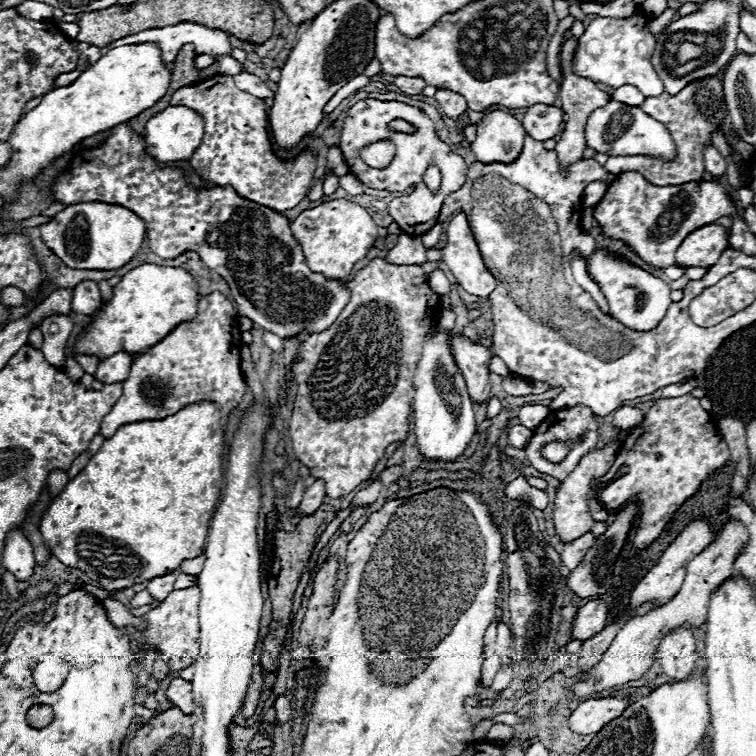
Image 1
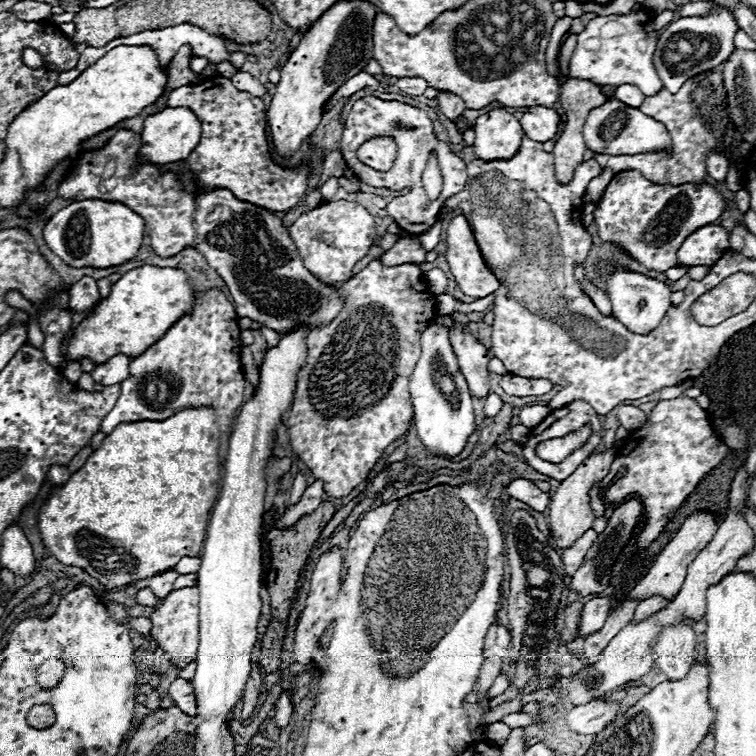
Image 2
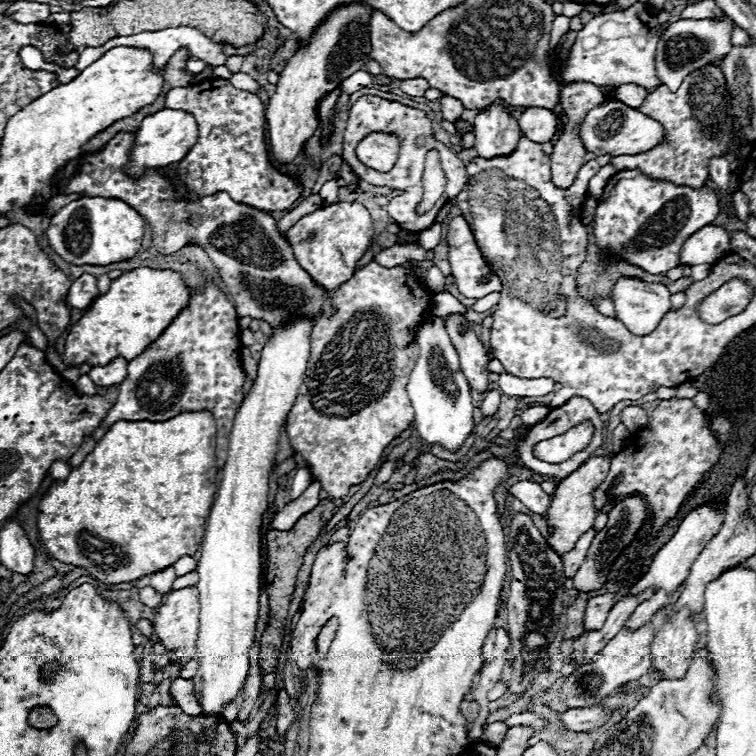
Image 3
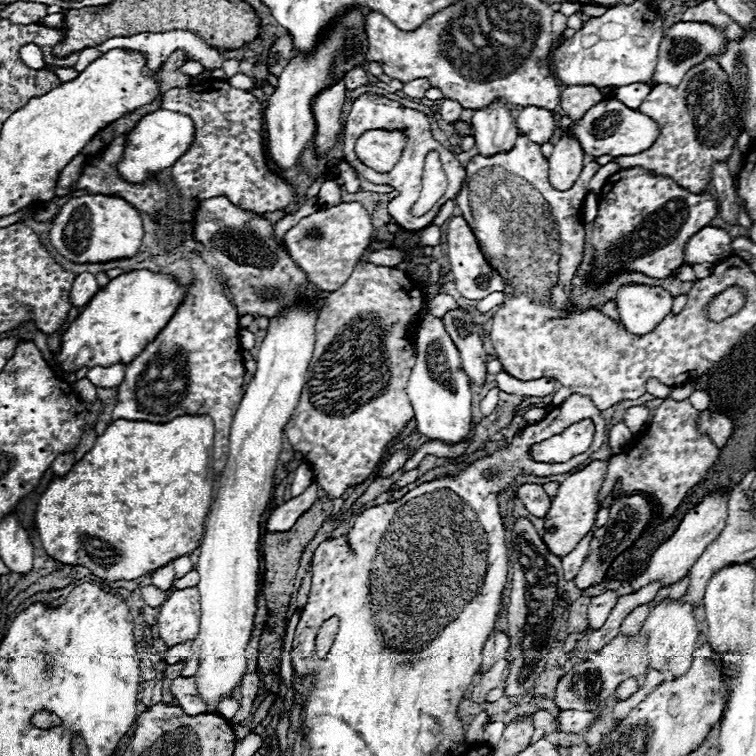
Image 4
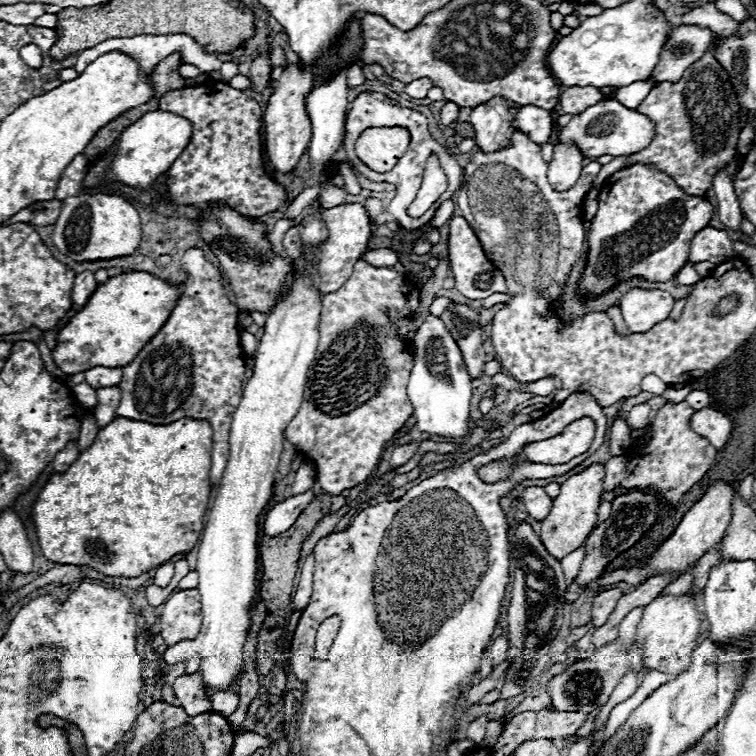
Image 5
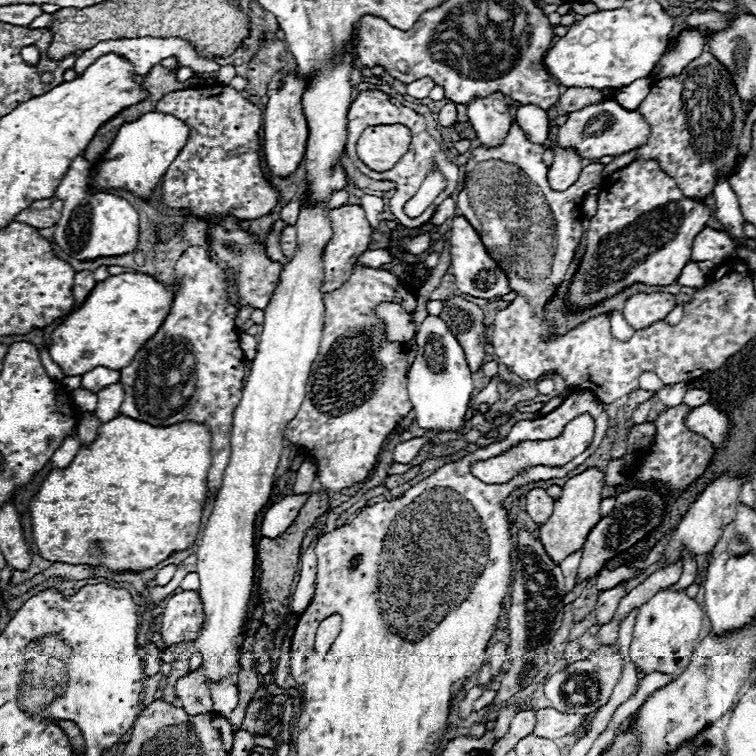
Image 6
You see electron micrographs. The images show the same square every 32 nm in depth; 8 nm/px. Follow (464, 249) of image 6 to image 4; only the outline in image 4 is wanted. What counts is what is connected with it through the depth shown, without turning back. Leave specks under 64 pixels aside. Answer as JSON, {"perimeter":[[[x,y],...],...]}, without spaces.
{"perimeter":[[[454,216],[448,224],[448,260],[450,260],[450,266],[452,266],[456,288],[464,298],[482,300],[492,292],[504,290],[504,282],[502,282],[500,274],[496,270],[492,270],[492,266],[486,262],[474,232],[470,230],[468,222],[462,216]]]}

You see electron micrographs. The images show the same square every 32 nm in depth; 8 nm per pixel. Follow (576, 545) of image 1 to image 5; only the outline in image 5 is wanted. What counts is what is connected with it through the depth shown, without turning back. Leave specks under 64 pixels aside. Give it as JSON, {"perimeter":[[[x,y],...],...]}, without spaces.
{"perimeter":[[[582,542],[580,548],[576,548],[574,552],[570,552],[568,556],[562,558],[562,570],[564,570],[564,576],[566,576],[568,584],[576,578],[576,574],[580,570],[580,564],[584,560],[584,550],[586,550],[586,542]]]}

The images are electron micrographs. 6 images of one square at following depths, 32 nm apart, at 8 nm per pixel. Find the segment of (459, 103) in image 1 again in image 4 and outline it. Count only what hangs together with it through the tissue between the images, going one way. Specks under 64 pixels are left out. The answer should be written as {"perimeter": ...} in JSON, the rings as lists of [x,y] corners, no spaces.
{"perimeter":[[[444,98],[444,100],[442,100],[440,116],[442,116],[444,122],[452,124],[452,122],[456,122],[456,120],[460,118],[460,114],[462,114],[462,106],[460,106],[456,100],[450,100],[450,98]]]}

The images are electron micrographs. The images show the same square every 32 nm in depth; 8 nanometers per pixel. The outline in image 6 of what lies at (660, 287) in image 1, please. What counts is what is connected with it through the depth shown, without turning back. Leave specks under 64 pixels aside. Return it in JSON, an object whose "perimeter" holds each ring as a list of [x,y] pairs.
{"perimeter":[[[636,292],[624,302],[622,314],[634,330],[642,330],[658,320],[664,320],[676,302],[678,300],[668,292]]]}

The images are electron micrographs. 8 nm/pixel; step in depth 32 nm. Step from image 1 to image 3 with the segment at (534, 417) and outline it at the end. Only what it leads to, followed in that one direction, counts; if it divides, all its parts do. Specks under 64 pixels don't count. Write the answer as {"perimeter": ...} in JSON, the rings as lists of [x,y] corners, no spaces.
{"perimeter":[[[530,406],[530,408],[524,408],[520,418],[524,422],[524,426],[536,426],[538,422],[542,422],[546,416],[550,414],[550,408],[548,406]]]}

